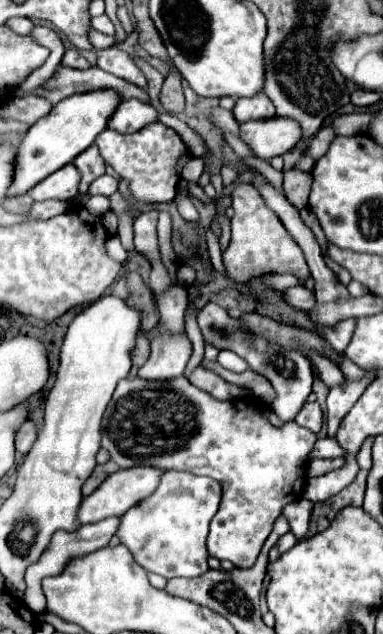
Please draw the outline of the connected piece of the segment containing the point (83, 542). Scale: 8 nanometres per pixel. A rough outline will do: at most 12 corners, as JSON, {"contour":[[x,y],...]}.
{"contour":[[119,518],[55,532],[49,548],[25,574],[23,600],[46,608],[41,580],[59,576],[71,558],[107,546]]}

